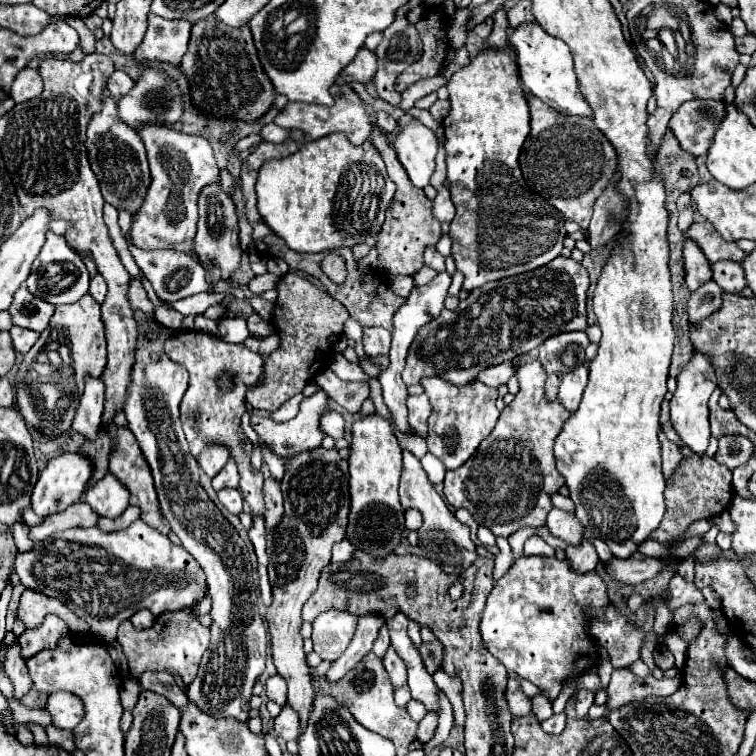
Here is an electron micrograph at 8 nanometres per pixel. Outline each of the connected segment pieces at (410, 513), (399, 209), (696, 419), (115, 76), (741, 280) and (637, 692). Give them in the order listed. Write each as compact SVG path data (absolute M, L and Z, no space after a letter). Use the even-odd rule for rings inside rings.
M408 508L405 510L405 526L407 526L409 530L417 530L417 528L422 526L422 523L422 515L417 509Z
M373 126L369 140L379 150L383 162L387 164L389 178L397 186L397 192L393 196L393 204L389 206L387 220L385 220L381 232L377 234L377 242L375 242L375 248L379 252L379 268L385 270L389 274L389 278L393 278L397 274L413 276L423 266L425 248L435 246L439 242L441 224L431 216L431 200L425 196L425 192L409 182L409 176L405 174L405 168L401 166L397 152L393 150L393 144L387 140L387 134L379 126Z
M695 350L689 364L677 376L677 390L671 398L671 424L677 430L683 444L697 454L703 454L707 450L707 444L711 438L707 402L709 402L709 396L713 394L715 388L717 388L717 376L715 376L715 368L711 364L711 358L707 354L699 354Z
M115 70L107 82L107 88L113 94L113 98L121 98L131 90L131 86L133 86L133 80L123 70Z
M721 260L721 262L713 264L711 270L713 270L713 280L721 286L723 292L739 292L747 286L745 274L743 274L743 268L739 262Z
M615 670L611 674L611 682L607 686L607 694L609 700L605 704L605 718L609 718L609 714L613 710L619 710L625 704L631 704L635 700L645 700L647 696L669 696L673 692L677 692L681 686L681 678L637 678L635 674L631 674L629 670Z

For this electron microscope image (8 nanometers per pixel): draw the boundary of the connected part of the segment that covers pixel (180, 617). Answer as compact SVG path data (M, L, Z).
M199 602L187 606L185 610L161 614L147 630L137 630L131 620L121 622L117 642L121 644L123 654L129 660L129 670L135 678L139 678L143 672L169 672L173 676L179 676L187 686L193 682L201 656L209 648L209 628L201 626L199 616L195 614L197 604Z

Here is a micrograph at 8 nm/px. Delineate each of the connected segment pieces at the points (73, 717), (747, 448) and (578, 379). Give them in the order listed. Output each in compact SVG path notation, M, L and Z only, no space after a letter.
M69 692L49 694L45 708L53 716L53 726L57 726L61 730L73 730L77 726L77 722L81 722L83 712L85 712L81 698L77 698L75 694L69 694Z
M723 436L719 438L719 448L715 454L715 460L719 464L725 464L729 470L745 464L753 454L753 446L743 436Z
M579 366L575 368L573 372L569 374L563 374L561 378L561 386L559 386L559 394L557 394L557 400L561 402L561 406L567 410L567 412L575 412L579 402L581 402L581 396L583 396L583 390L587 386L587 366Z

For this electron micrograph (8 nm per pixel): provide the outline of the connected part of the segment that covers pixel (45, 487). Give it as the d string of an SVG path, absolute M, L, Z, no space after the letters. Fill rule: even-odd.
M63 452L53 456L45 470L41 472L33 496L31 496L31 508L37 516L49 516L49 514L57 514L57 512L65 512L69 506L77 504L83 496L83 492L89 486L89 480L93 476L93 462L89 462L89 458L85 458L81 452Z

